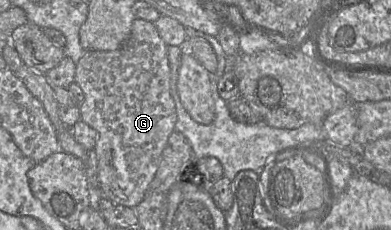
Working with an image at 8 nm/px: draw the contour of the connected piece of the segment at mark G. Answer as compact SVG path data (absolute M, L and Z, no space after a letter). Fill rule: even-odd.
M135 18L130 36L121 48L114 51L86 50L76 63L75 82L84 92L84 101L79 105L80 120L97 131L94 153L98 161L101 194L114 203L134 209L147 195L169 136L175 130L177 114L170 94L167 47L154 23Z

